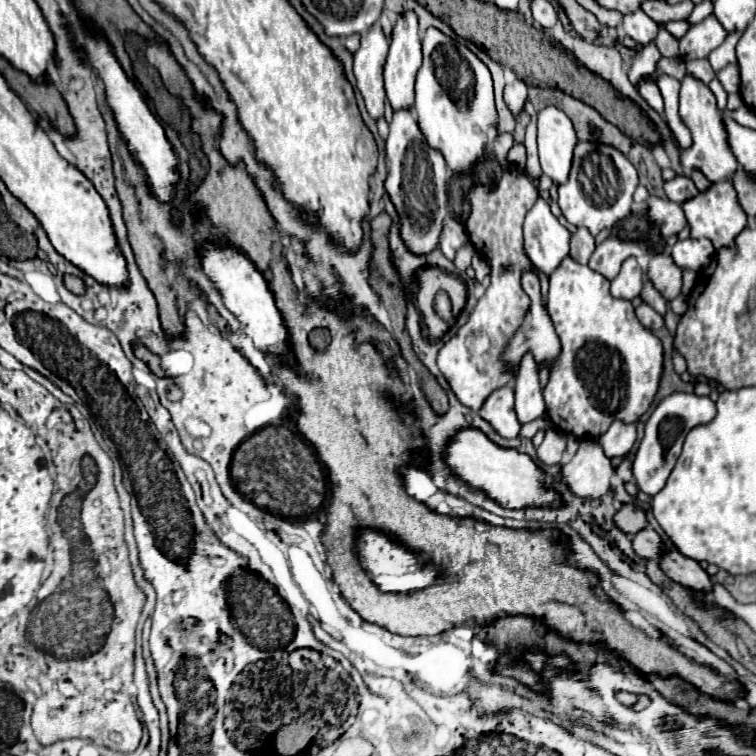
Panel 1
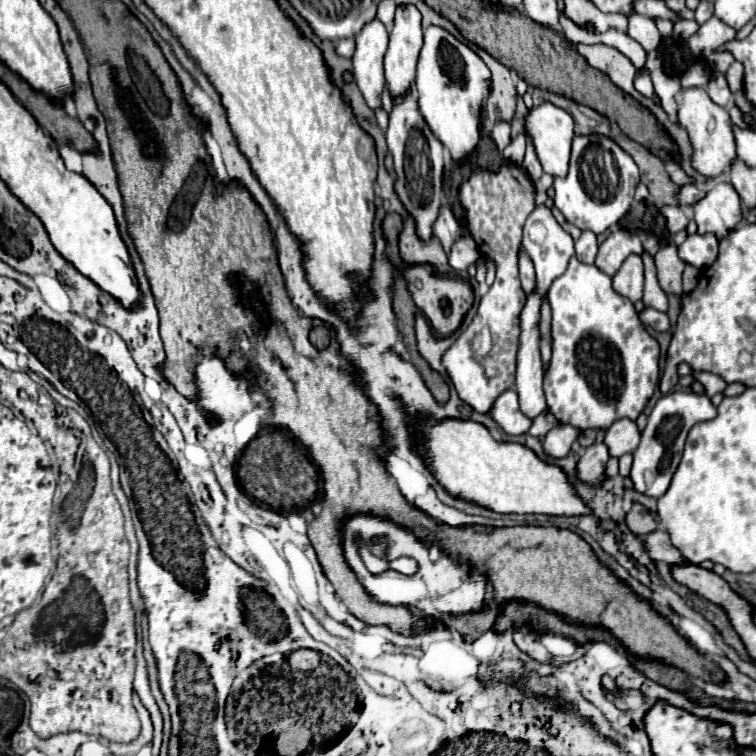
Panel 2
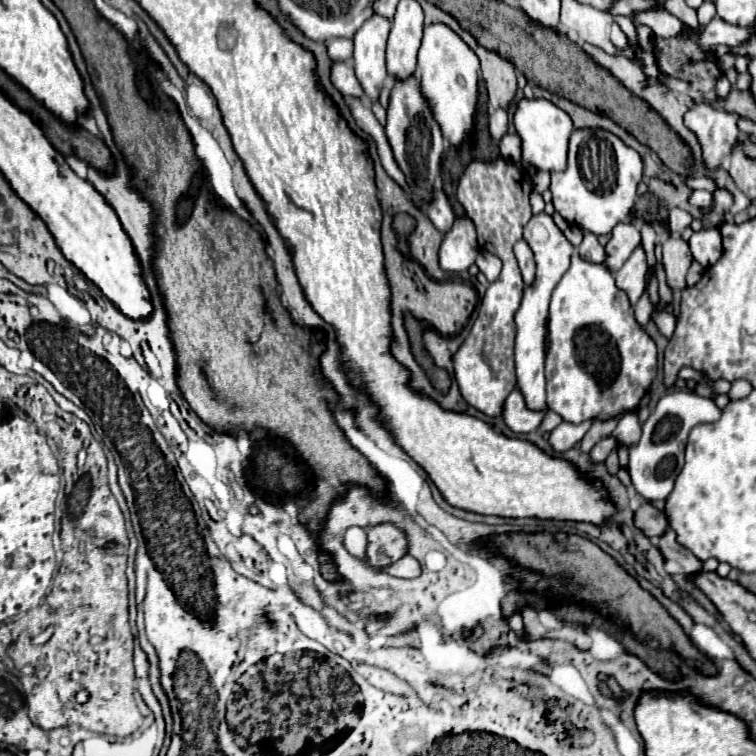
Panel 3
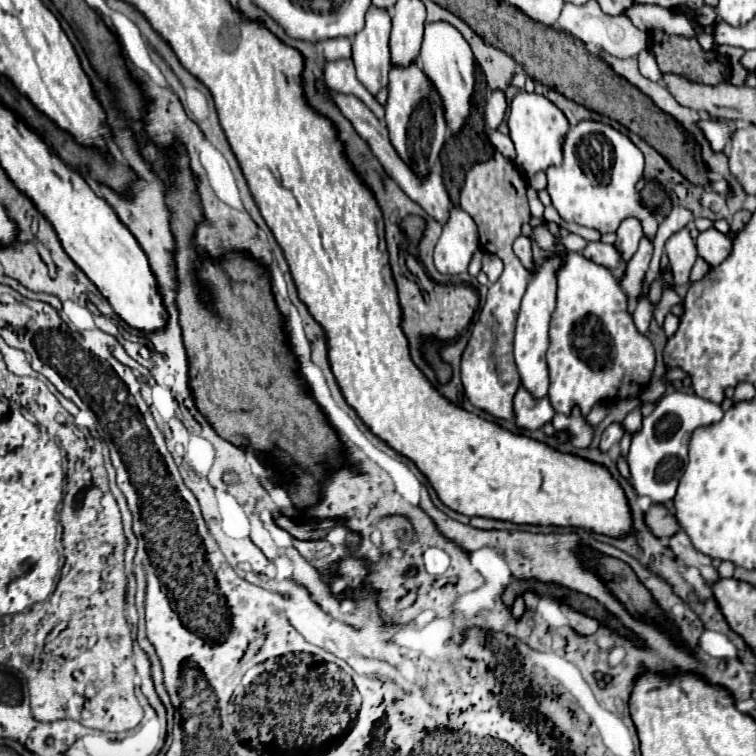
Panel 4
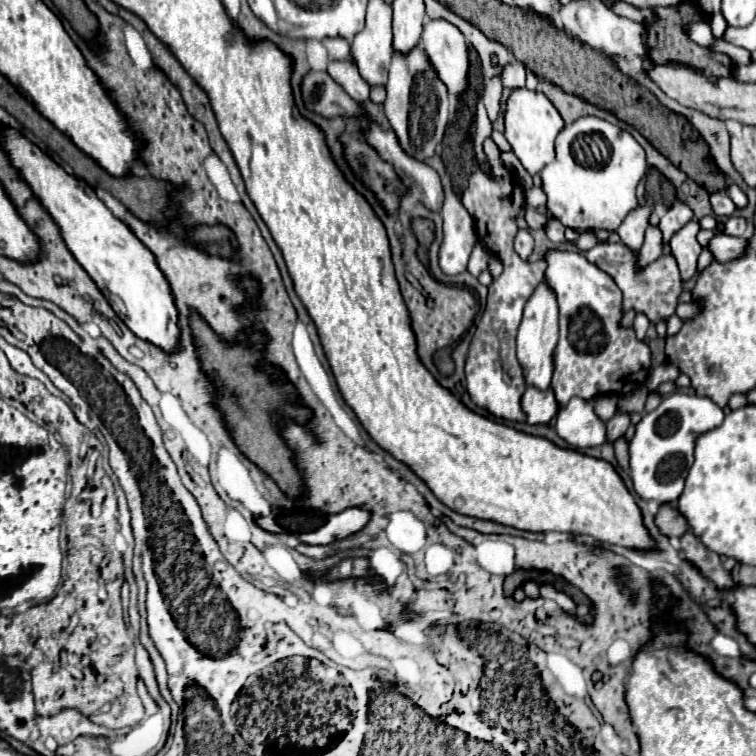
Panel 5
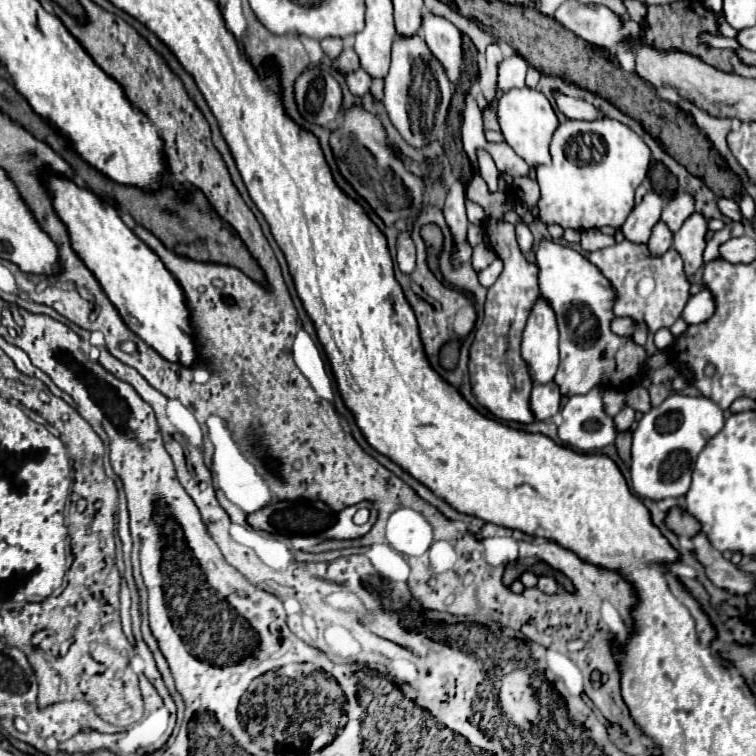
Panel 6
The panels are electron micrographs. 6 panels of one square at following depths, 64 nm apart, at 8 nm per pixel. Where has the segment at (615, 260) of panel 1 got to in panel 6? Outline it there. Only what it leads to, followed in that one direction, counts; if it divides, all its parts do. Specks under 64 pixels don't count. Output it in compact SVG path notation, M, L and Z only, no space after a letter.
M648 190L642 202L634 206L626 222L620 226L624 238L636 244L646 244L652 226L660 220L660 208L662 208L662 196L658 196L654 190Z

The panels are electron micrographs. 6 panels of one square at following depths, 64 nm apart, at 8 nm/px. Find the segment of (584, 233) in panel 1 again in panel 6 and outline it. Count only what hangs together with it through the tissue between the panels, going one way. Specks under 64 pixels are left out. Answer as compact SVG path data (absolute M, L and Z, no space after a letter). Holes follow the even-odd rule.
M624 240L620 244L600 248L588 254L588 260L598 266L598 270L612 282L612 286L618 290L618 300L614 304L616 316L630 316L634 322L646 322L650 332L656 332L658 328L666 326L670 328L676 318L680 318L682 308L688 302L690 282L684 278L682 260L676 250L668 250L664 256L650 258L646 244L632 244L630 240ZM650 280L652 290L642 290L642 282Z

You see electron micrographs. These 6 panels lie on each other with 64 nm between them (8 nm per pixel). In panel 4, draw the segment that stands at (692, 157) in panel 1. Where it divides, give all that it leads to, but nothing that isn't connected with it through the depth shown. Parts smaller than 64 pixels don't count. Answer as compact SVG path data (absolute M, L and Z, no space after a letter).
M702 114L702 118L696 122L696 126L700 130L704 130L706 140L710 142L712 152L722 152L730 140L730 136L736 130L736 124L732 120L722 120L722 118L714 118L708 114Z

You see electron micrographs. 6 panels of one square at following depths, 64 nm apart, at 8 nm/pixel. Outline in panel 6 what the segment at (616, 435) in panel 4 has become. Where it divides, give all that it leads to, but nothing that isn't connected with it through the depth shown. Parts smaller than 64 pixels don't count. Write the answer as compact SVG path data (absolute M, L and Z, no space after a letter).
M622 408L616 416L614 416L614 426L616 426L616 430L618 432L624 432L624 430L628 430L630 426L632 426L632 422L634 422L634 410L632 408Z

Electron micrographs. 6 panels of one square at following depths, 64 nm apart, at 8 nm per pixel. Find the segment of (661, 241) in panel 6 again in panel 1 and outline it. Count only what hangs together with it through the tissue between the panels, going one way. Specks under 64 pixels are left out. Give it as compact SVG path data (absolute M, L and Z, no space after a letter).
M628 258L622 264L620 274L610 282L610 294L614 298L622 298L622 300L632 300L634 296L640 294L644 284L644 276L642 276L642 268L638 266L636 258Z

